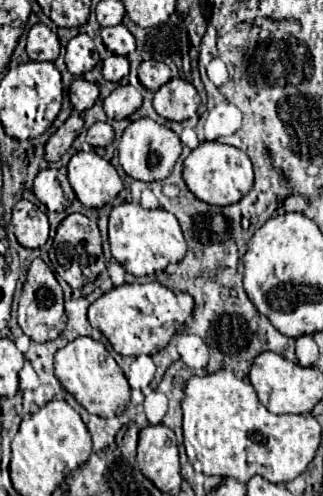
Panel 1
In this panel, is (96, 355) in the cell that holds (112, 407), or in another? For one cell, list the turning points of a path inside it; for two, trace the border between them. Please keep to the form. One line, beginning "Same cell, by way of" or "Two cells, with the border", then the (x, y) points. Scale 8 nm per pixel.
Same cell, by way of (99, 382)

